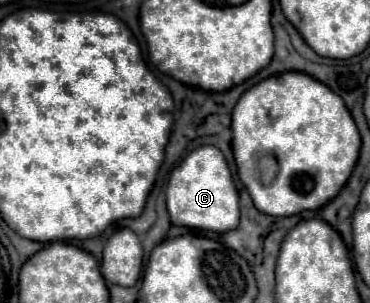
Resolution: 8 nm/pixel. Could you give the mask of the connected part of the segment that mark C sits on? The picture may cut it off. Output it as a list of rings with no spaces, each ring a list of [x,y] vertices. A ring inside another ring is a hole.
[[[202,145],[192,153],[188,153],[188,157],[170,175],[166,189],[166,207],[172,225],[216,233],[224,233],[238,227],[240,221],[238,191],[220,149],[212,145]]]

